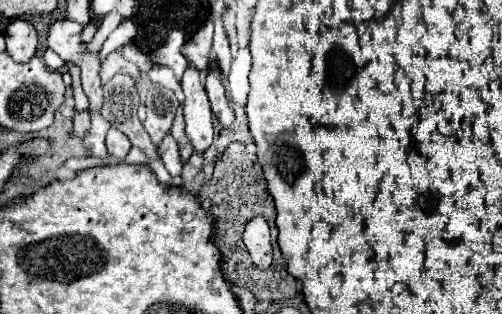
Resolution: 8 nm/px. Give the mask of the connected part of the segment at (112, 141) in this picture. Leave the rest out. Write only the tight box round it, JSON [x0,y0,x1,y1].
[106,128,130,160]

